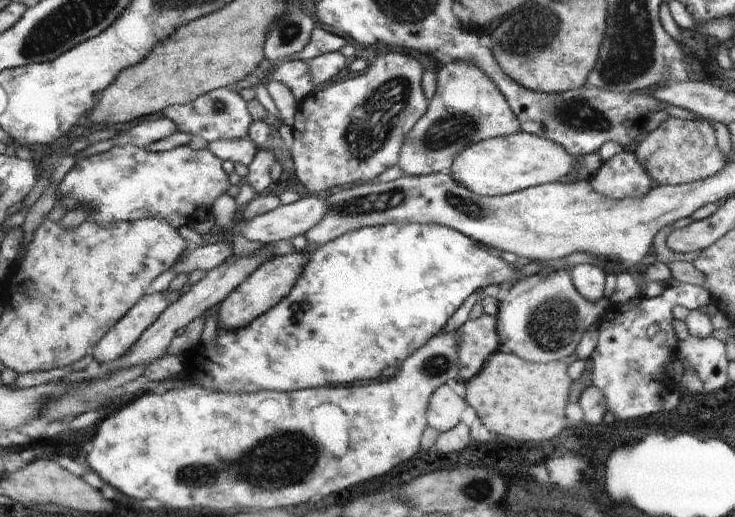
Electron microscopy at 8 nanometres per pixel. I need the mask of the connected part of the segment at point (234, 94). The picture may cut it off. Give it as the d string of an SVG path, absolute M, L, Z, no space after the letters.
M217 88L199 96L192 103L181 105L170 105L166 107L163 116L175 122L178 132L187 132L188 134L198 135L205 138L208 142L219 141L224 139L241 139L249 134L249 128L253 126L252 114L248 109L248 102L238 93L236 88Z

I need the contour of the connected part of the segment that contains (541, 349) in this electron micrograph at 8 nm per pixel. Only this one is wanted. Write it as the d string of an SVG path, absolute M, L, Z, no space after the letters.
M569 269L552 270L544 276L528 276L526 280L520 280L511 287L499 302L498 312L495 315L497 333L501 334L501 344L504 348L508 348L508 352L532 363L548 364L568 358L575 352L584 332L597 323L611 306L611 302L605 297L597 302L585 300L577 292Z

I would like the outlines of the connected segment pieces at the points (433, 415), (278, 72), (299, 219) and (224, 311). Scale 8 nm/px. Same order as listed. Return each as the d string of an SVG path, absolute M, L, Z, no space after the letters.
M442 385L433 393L429 401L429 426L439 433L452 430L458 426L464 408L466 402L458 394L454 394L450 386Z
M299 59L277 64L277 68L272 75L272 80L286 84L292 90L294 98L299 103L306 99L310 92L315 89L314 84L312 84L310 66L306 61L300 61Z
M309 194L297 202L279 205L271 212L254 216L248 222L237 220L237 227L254 244L278 243L278 240L292 240L295 236L306 234L310 228L314 228L322 220L324 212L326 212L326 198L323 198L322 195Z
M294 252L286 256L273 256L272 260L266 260L253 275L248 275L240 286L236 288L221 303L218 317L218 329L234 330L253 323L261 315L265 315L270 308L281 303L290 290L297 284L308 262L308 255L302 252Z

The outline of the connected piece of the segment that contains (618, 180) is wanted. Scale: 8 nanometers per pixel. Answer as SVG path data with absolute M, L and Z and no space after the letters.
M629 149L603 160L599 172L590 181L592 190L612 200L642 198L654 185Z

